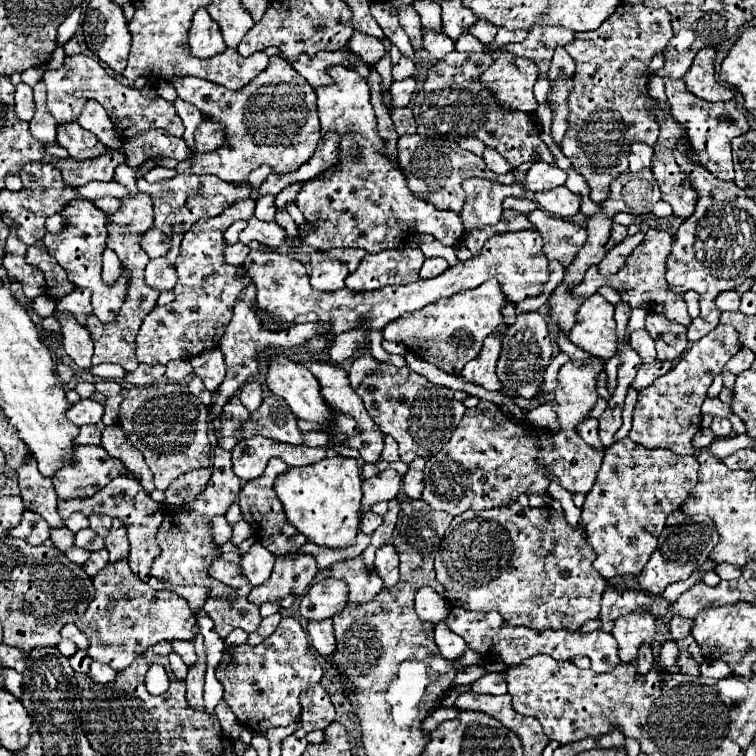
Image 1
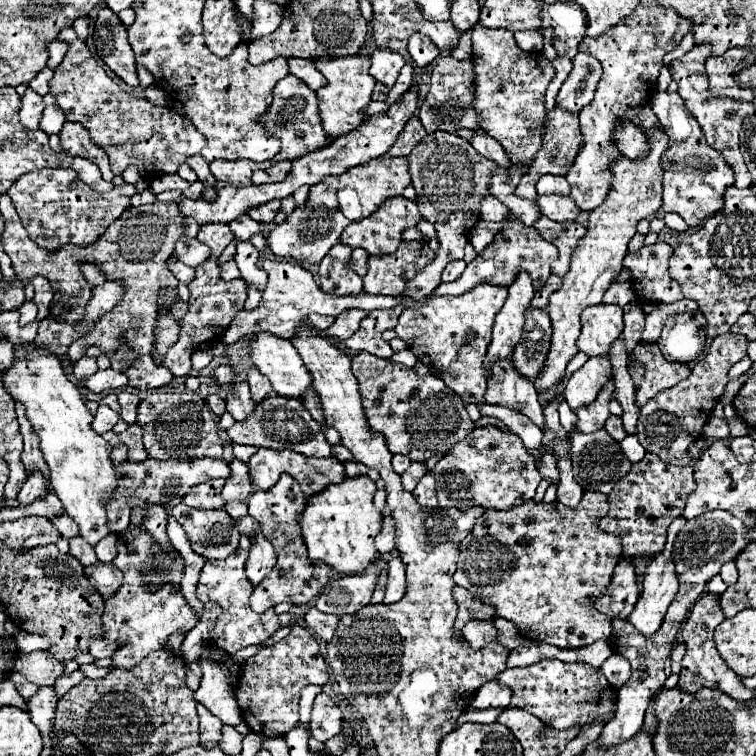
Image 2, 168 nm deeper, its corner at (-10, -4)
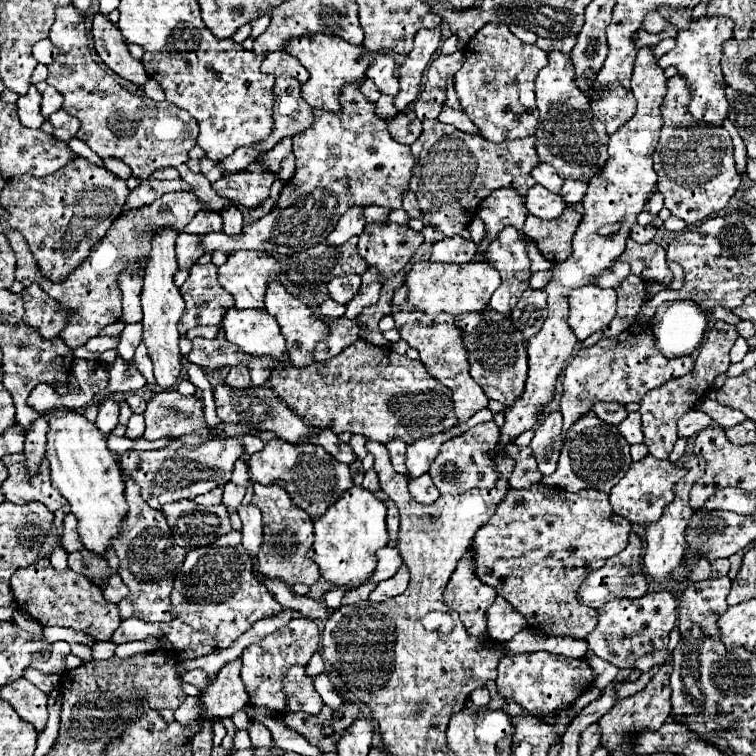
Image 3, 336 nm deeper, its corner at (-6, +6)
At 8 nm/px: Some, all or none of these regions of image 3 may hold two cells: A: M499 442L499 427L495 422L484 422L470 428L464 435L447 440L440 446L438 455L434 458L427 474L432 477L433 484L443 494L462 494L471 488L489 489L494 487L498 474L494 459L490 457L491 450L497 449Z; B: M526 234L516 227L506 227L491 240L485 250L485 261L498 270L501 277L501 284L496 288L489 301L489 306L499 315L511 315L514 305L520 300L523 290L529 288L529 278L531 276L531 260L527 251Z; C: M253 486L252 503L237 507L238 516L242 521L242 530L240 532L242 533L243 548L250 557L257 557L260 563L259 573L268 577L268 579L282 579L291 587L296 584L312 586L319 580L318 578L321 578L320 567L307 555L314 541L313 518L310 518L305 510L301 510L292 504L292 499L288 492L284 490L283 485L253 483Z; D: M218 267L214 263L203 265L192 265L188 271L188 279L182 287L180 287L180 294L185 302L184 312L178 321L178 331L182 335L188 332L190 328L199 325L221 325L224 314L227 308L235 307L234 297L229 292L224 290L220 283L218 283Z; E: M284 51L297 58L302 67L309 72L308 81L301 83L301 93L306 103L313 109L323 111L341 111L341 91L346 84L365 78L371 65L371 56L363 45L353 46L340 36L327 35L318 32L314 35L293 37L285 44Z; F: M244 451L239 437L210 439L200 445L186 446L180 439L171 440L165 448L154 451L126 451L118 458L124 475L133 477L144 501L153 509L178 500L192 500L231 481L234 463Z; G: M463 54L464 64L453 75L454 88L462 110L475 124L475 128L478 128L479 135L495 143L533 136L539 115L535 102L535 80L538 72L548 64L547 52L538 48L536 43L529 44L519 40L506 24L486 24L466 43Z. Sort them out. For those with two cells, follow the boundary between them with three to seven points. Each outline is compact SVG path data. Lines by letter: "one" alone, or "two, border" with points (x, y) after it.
A: one
B: one
C: two, border (252, 503), (259, 509), (262, 521), (262, 536), (257, 556)
D: one
E: one
F: one
G: one

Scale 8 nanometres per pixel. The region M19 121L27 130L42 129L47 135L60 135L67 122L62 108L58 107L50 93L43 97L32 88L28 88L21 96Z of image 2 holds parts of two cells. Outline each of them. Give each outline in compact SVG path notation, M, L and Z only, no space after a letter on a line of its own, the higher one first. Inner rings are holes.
M28 88L21 96L19 121L27 130L39 130L39 123L45 108L43 96L37 94L35 89Z
M47 93L43 97L45 108L39 123L39 129L42 129L47 135L60 135L60 131L67 122L62 108L58 107L54 97Z

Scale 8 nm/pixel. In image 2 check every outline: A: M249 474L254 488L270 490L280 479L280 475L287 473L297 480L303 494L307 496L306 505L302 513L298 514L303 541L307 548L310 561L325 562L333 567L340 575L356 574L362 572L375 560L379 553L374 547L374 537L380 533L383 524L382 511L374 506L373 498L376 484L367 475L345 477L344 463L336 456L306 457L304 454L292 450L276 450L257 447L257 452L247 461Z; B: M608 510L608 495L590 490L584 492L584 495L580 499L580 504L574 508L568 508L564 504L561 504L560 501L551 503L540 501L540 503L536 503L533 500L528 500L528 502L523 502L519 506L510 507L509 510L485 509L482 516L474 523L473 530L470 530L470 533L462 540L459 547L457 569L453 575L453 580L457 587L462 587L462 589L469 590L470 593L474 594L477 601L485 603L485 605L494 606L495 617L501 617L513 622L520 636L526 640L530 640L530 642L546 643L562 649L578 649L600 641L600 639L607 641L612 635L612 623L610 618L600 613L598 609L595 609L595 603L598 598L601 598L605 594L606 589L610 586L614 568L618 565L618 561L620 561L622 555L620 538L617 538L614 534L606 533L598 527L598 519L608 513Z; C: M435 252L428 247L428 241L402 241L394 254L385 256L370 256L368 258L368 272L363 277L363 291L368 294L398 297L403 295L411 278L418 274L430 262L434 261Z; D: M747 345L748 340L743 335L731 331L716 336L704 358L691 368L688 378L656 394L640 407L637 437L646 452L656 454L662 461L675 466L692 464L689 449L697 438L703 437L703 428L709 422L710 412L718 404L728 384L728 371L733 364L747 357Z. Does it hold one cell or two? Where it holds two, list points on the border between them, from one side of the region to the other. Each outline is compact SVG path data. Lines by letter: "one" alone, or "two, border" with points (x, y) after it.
A: two, border (345, 477), (328, 484), (323, 489), (307, 497)
B: one
C: one
D: one

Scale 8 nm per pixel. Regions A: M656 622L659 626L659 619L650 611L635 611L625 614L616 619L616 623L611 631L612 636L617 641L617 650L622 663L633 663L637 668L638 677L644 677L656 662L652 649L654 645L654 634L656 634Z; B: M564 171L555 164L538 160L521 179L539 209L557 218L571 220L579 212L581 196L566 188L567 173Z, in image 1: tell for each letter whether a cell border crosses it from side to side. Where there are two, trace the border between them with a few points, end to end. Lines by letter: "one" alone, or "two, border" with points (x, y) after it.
A: two, border (653, 644), (645, 642), (638, 649), (633, 662)
B: two, border (564, 185), (536, 191), (531, 195)

